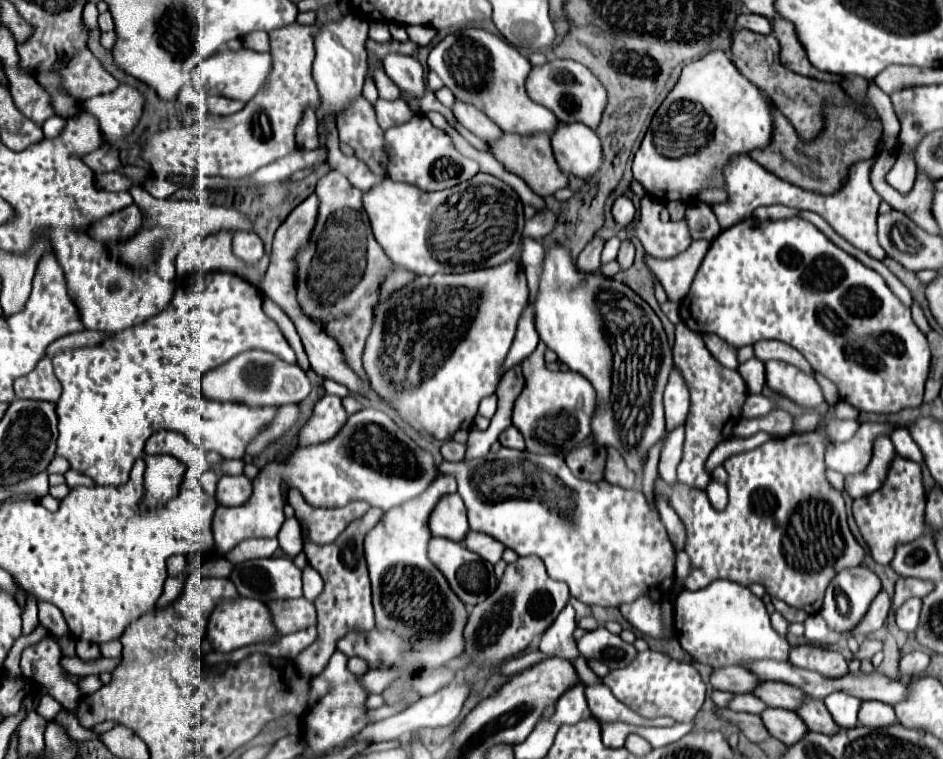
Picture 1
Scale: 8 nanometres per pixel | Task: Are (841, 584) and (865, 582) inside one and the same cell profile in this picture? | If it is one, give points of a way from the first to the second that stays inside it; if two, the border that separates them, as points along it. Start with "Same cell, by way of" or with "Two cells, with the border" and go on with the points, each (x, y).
Same cell, by way of (854, 590)

